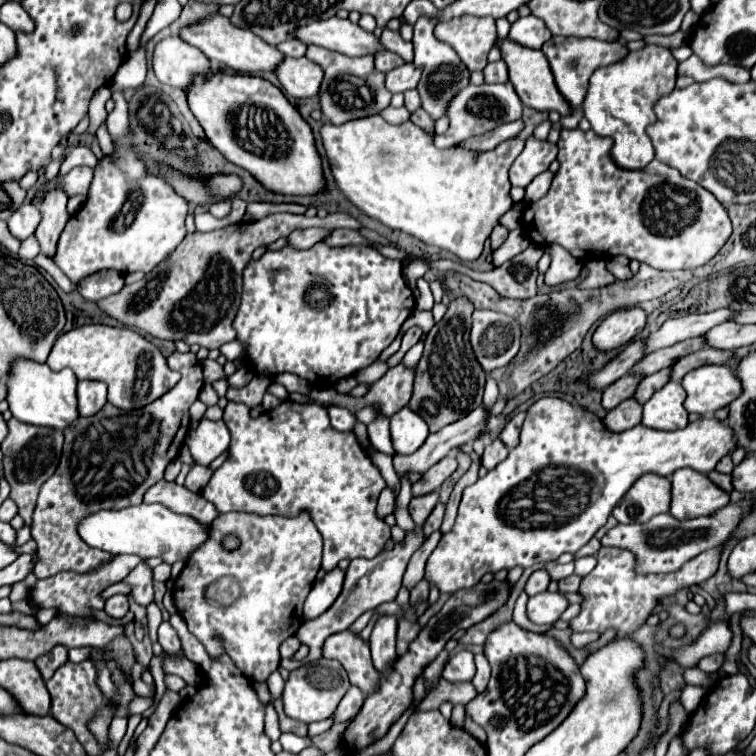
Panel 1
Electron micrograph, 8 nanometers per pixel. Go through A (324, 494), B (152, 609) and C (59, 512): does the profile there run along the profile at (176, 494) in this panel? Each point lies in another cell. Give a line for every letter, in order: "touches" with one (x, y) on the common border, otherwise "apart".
A: touches (210, 502)
B: apart
C: touches (149, 487)

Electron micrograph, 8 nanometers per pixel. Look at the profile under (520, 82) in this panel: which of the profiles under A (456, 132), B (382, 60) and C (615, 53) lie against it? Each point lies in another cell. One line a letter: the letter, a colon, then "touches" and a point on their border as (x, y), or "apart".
A: touches (516, 92)
B: apart
C: touches (554, 80)

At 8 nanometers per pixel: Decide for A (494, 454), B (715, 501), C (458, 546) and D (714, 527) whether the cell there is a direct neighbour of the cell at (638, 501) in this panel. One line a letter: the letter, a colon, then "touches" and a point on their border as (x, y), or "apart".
A: apart
B: touches (671, 494)
C: touches (636, 481)
D: touches (645, 521)

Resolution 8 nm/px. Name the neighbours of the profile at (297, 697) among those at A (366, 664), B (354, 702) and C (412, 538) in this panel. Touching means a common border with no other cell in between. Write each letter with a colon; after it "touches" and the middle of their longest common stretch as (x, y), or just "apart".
A: touches (341, 666)
B: touches (341, 699)
C: touches (306, 663)

